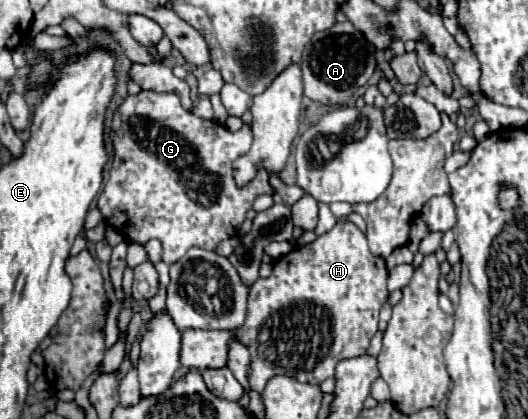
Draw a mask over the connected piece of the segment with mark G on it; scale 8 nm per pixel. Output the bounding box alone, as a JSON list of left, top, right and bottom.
[98,91,274,265]

